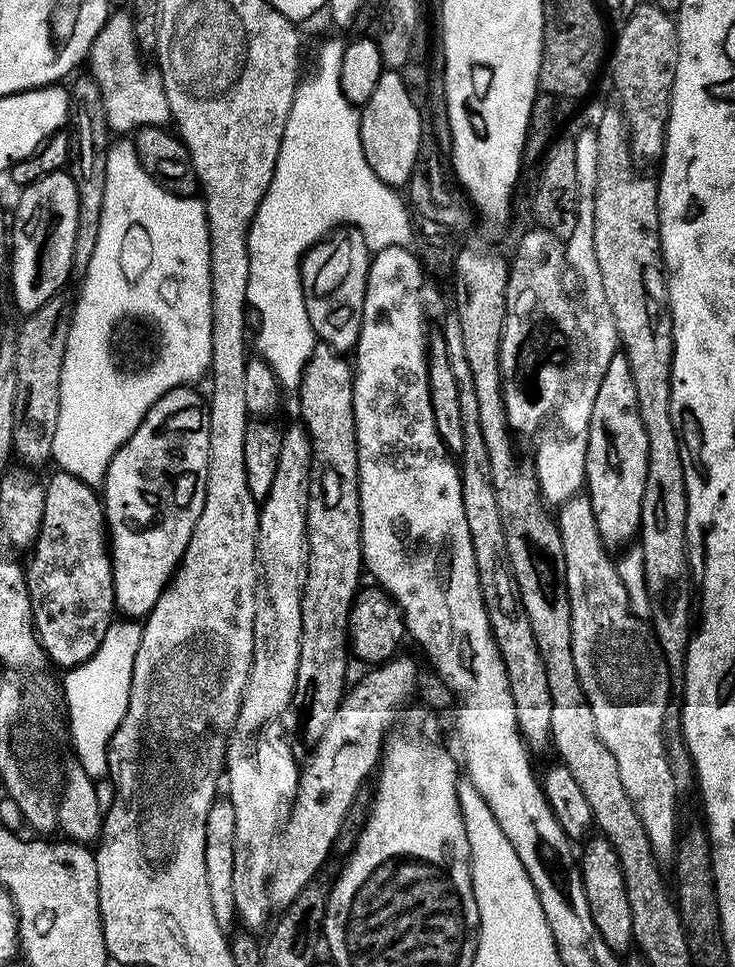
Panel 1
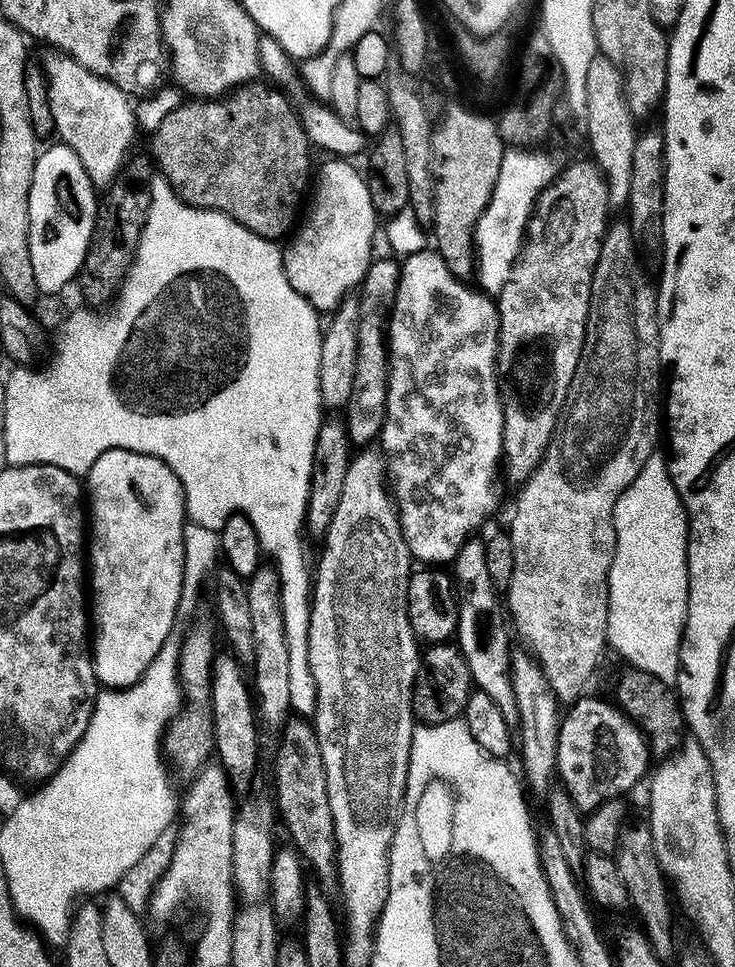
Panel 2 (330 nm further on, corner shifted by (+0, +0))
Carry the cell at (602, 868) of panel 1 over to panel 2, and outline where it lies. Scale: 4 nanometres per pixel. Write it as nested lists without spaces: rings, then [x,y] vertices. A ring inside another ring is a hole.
[[[581,695],[569,707],[573,708],[563,713],[556,751],[556,776],[582,814],[594,811],[608,800],[623,797],[623,792],[630,791],[650,772],[650,749],[639,726],[615,703],[607,704],[588,695]]]

